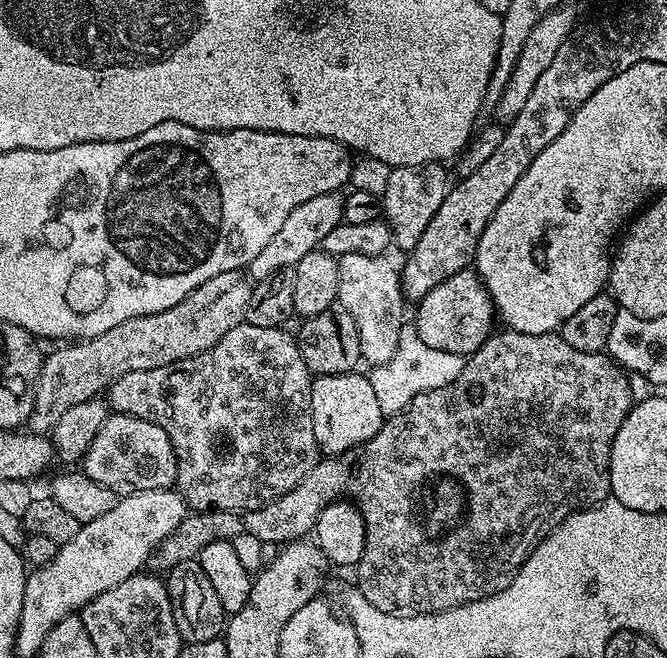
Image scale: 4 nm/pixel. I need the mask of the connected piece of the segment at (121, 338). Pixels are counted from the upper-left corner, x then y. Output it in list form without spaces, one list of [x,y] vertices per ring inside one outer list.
[[[243,271],[214,274],[210,282],[202,282],[202,286],[186,294],[178,306],[170,306],[170,310],[135,316],[126,322],[118,322],[118,326],[114,326],[114,330],[106,330],[106,334],[53,347],[56,349],[43,357],[34,385],[31,431],[51,433],[58,418],[62,418],[70,406],[97,399],[114,381],[122,378],[122,374],[170,366],[210,350],[222,334],[230,334],[234,326],[245,323],[251,293],[252,284]]]

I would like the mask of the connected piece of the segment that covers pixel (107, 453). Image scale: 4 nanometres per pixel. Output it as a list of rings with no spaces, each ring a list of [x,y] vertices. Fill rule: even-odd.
[[[109,414],[82,458],[82,470],[94,482],[114,490],[117,497],[172,488],[176,483],[176,451],[162,426],[137,416]]]

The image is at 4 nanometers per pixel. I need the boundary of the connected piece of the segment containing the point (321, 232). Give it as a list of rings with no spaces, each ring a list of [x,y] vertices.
[[[340,192],[330,194],[318,194],[318,198],[310,198],[310,202],[302,202],[290,210],[286,217],[286,222],[266,242],[266,246],[258,253],[258,258],[254,258],[248,264],[247,275],[253,281],[264,280],[270,274],[282,271],[283,268],[291,268],[305,254],[310,254],[336,227],[341,227],[344,218],[344,196]]]

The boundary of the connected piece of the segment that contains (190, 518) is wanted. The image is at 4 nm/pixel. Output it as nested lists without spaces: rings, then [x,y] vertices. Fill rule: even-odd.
[[[511,330],[503,331],[497,331],[489,336],[488,341],[478,351],[465,359],[462,374],[458,374],[454,382],[446,386],[438,386],[438,390],[426,390],[415,396],[398,414],[387,417],[378,434],[367,440],[355,454],[341,454],[320,459],[314,470],[310,470],[310,474],[306,474],[306,478],[302,478],[302,482],[294,486],[294,490],[277,496],[269,504],[263,504],[253,512],[243,513],[244,524],[240,524],[239,515],[230,512],[192,512],[185,516],[178,530],[174,530],[174,534],[170,534],[153,550],[146,565],[147,571],[152,574],[167,574],[174,566],[187,560],[197,559],[200,551],[210,546],[210,542],[231,540],[242,528],[243,531],[260,539],[265,546],[271,544],[280,546],[285,542],[299,540],[307,537],[315,529],[318,514],[326,510],[328,504],[335,504],[336,501],[345,499],[356,505],[366,526],[366,546],[362,550],[362,558],[354,565],[354,573],[356,572],[355,587],[364,595],[366,602],[370,602],[370,606],[393,614],[427,614],[478,602],[510,586],[514,574],[524,565],[529,554],[542,543],[544,537],[563,525],[573,512],[587,510],[593,504],[601,504],[602,501],[609,499],[612,490],[610,454],[614,446],[614,438],[626,414],[632,408],[634,398],[630,394],[628,372],[604,352],[574,350],[574,346],[570,346],[570,342],[566,342],[556,332],[522,334]]]

